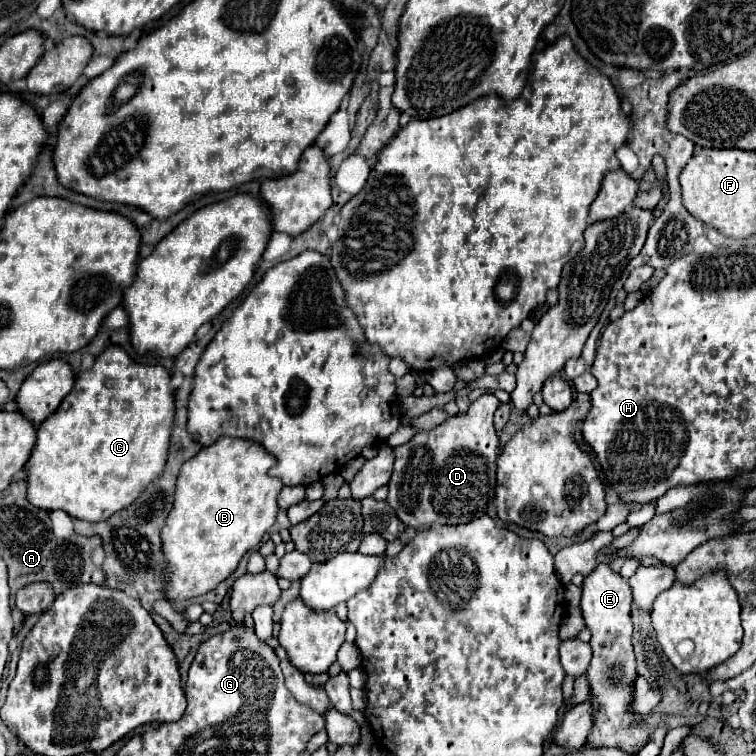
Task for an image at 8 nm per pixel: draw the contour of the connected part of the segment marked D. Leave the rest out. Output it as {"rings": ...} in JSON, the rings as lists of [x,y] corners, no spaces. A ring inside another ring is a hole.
{"rings":[[[483,394],[467,414],[447,418],[435,430],[417,432],[407,444],[395,448],[395,470],[389,480],[387,502],[405,526],[425,524],[461,524],[481,516],[495,518],[495,470],[499,436],[493,426],[493,414],[499,400]]]}

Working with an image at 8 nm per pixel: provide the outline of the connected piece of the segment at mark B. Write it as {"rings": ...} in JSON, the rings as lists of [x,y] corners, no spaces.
{"rings":[[[221,436],[215,444],[203,448],[197,456],[193,456],[181,466],[173,512],[169,512],[161,528],[161,542],[165,550],[165,580],[167,580],[165,594],[169,600],[181,602],[213,590],[231,572],[235,572],[243,554],[255,548],[261,542],[263,534],[275,524],[275,516],[279,512],[277,496],[283,484],[281,480],[275,480],[273,476],[267,474],[273,464],[275,458],[269,456],[269,452],[261,450],[261,444],[251,440]]]}

